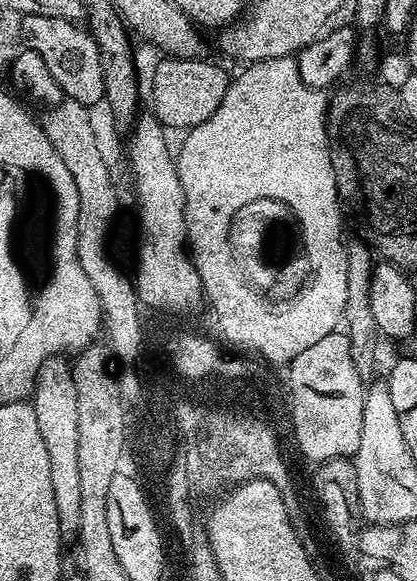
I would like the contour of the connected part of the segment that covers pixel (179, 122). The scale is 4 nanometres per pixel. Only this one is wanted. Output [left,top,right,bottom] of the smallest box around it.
[150,57,229,132]

